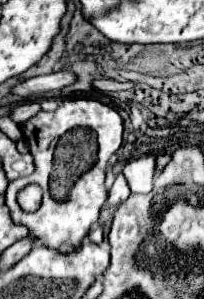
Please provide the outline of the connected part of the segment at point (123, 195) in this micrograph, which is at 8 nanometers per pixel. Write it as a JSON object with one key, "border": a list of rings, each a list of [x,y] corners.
{"border":[[[118,175],[118,177],[116,177],[116,181],[114,181],[114,185],[112,185],[112,189],[110,189],[108,203],[116,209],[122,201],[126,201],[126,199],[128,199],[128,195],[130,195],[128,183],[126,183],[126,179],[124,179],[122,175]]]}

